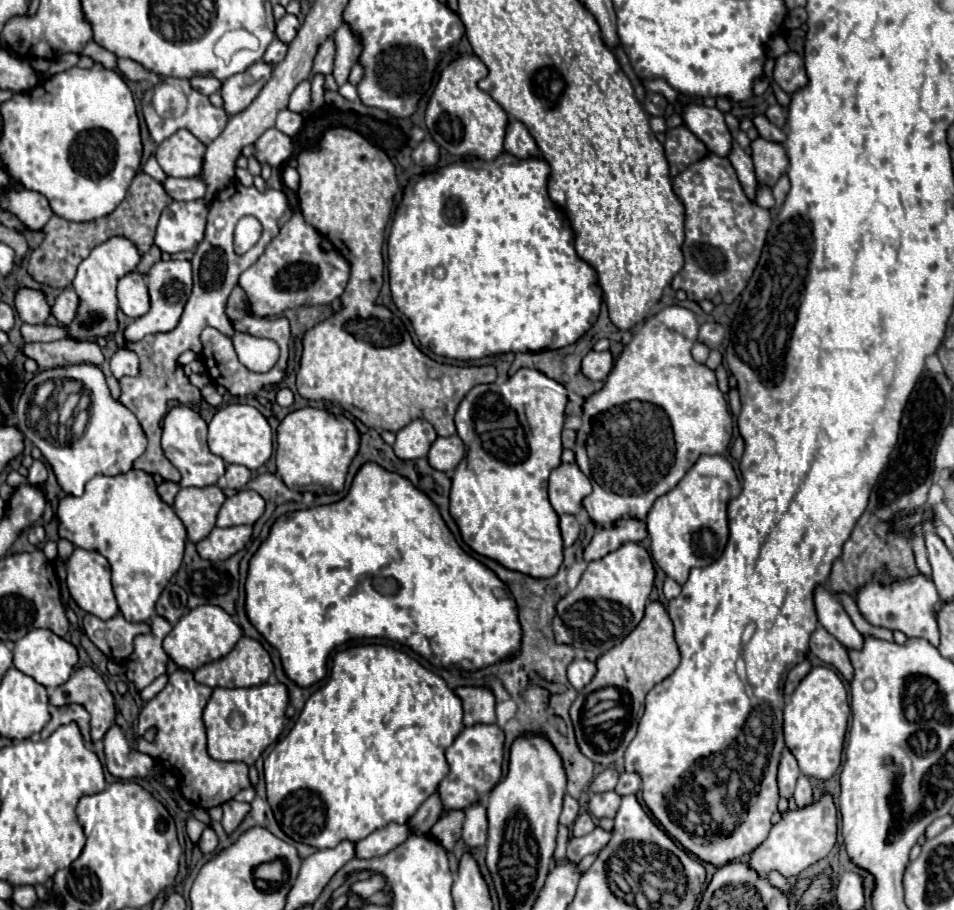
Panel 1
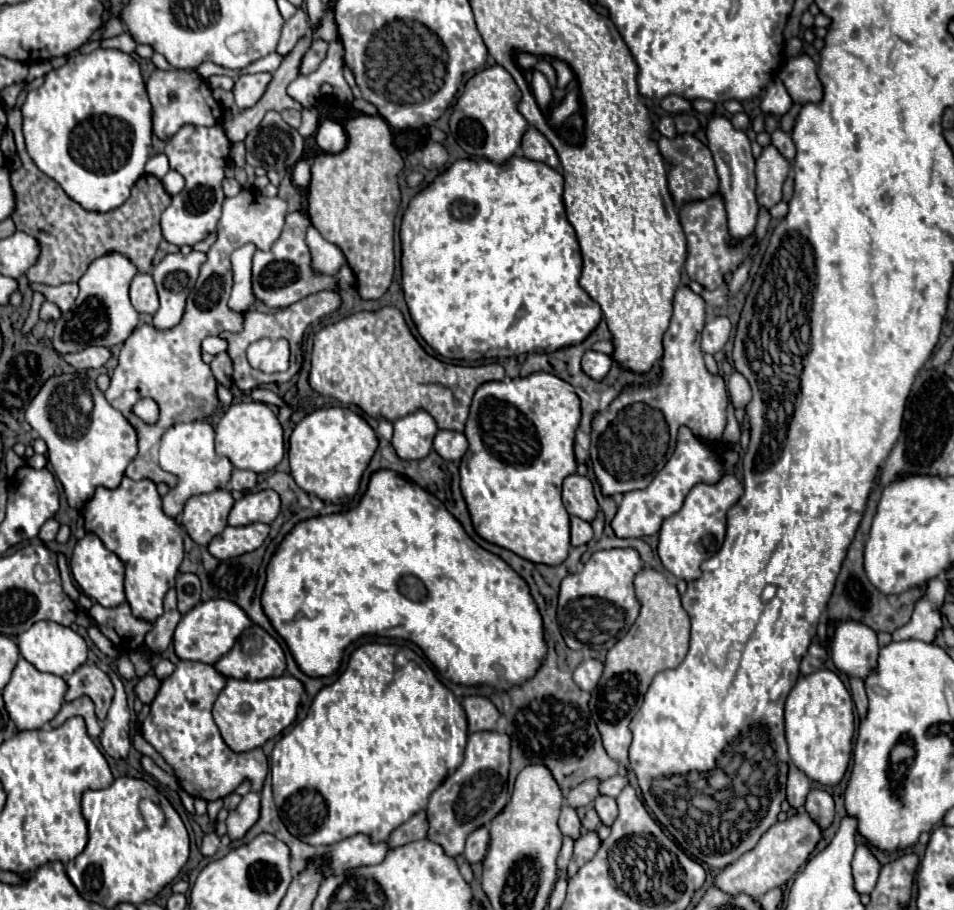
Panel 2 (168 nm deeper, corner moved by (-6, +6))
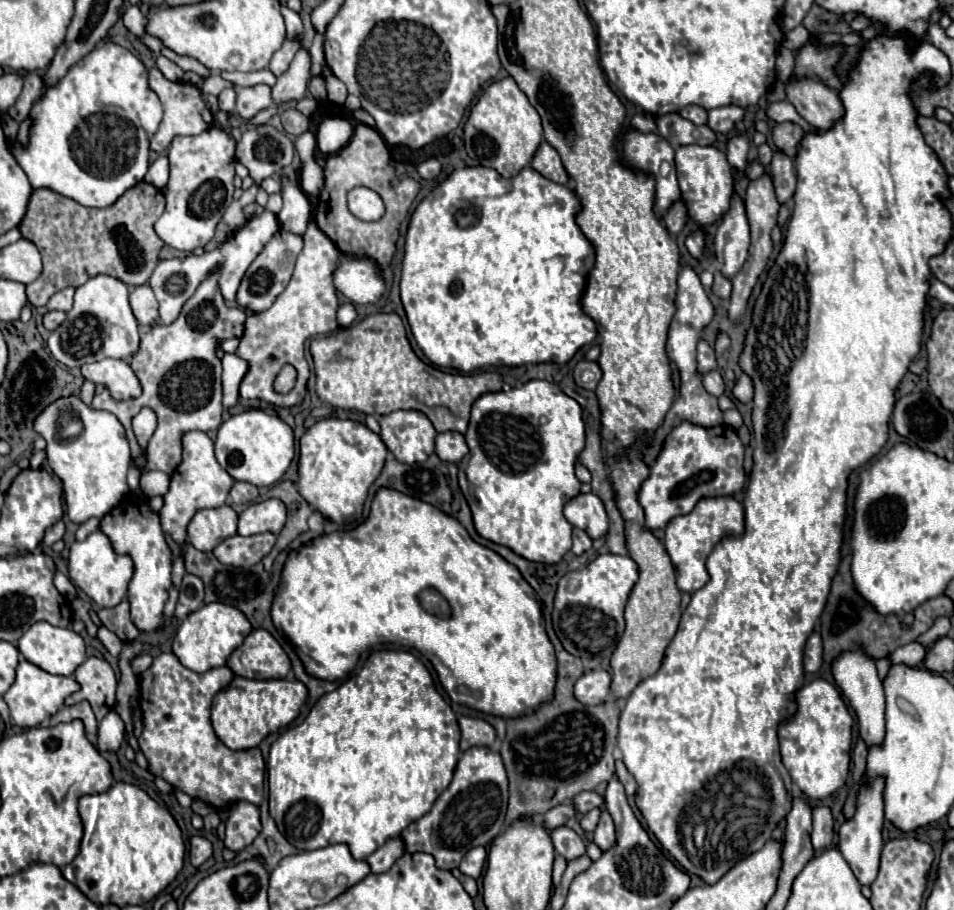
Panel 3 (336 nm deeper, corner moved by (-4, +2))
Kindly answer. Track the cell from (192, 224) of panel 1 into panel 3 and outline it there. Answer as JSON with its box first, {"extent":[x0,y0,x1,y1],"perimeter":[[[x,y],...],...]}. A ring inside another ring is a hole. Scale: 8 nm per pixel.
{"extent":[154,126,234,252],"perimeter":[[[210,126],[198,136],[176,136],[170,144],[170,180],[166,184],[166,210],[154,224],[156,234],[172,248],[192,252],[198,246],[206,246],[222,218],[222,212],[230,206],[234,194],[234,148],[232,134]]]}

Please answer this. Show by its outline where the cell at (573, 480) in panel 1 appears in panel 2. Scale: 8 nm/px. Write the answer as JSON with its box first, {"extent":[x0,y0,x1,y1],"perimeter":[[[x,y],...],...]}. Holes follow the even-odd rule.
{"extent":[562,474,598,522],"perimeter":[[[572,474],[564,480],[562,502],[570,516],[578,516],[586,522],[592,522],[598,512],[598,502],[594,496],[592,482],[580,474]]]}

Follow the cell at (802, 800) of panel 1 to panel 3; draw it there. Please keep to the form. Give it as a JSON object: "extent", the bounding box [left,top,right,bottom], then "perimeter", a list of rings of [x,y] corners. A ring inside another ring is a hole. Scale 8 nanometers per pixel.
{"extent":[812,806,834,852],"perimeter":[[[816,806],[812,810],[814,830],[812,830],[812,846],[816,852],[826,850],[834,838],[834,818],[828,806]]]}

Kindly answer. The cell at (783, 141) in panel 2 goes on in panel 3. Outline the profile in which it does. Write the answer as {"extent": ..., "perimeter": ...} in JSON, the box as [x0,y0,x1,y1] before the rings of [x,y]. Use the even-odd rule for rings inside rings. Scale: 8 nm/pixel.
{"extent":[770,150,796,204],"perimeter":[[[782,150],[774,152],[772,164],[770,164],[770,172],[774,178],[774,186],[776,186],[776,196],[780,200],[780,204],[788,202],[796,190],[796,172],[794,172],[794,160],[790,156],[786,156]]]}

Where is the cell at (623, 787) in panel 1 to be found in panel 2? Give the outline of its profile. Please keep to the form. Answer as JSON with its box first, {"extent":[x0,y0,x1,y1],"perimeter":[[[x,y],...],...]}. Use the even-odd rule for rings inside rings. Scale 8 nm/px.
{"extent":[598,776,628,798],"perimeter":[[[612,776],[612,778],[602,780],[602,782],[598,784],[598,792],[604,794],[604,796],[612,796],[612,798],[616,798],[616,796],[622,792],[622,788],[624,788],[626,784],[628,784],[626,776]]]}

